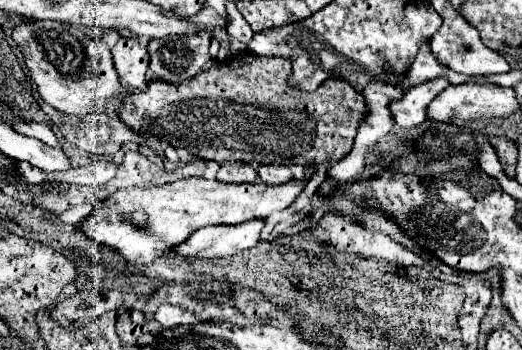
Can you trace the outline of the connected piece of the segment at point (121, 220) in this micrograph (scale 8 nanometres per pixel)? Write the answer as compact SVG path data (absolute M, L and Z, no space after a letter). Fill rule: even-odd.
M183 178L161 186L129 188L115 194L115 202L103 200L97 210L83 218L79 230L101 246L117 250L127 262L137 266L153 264L157 258L169 254L173 246L183 244L195 230L213 224L239 224L251 218L267 218L275 210L285 210L293 204L301 192L303 182L287 182L281 186L269 184L225 184L207 178ZM143 210L147 212L147 224L135 226L127 218Z

